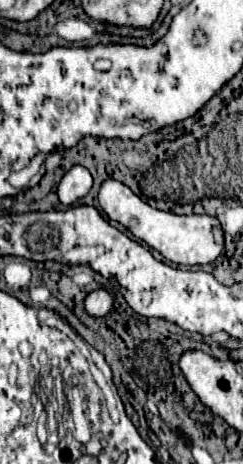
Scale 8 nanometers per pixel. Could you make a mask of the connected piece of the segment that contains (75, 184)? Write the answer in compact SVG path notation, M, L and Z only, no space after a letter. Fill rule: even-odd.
M73 166L59 182L57 186L57 195L61 204L71 206L79 198L83 198L89 188L93 186L93 178L87 168L83 166Z

